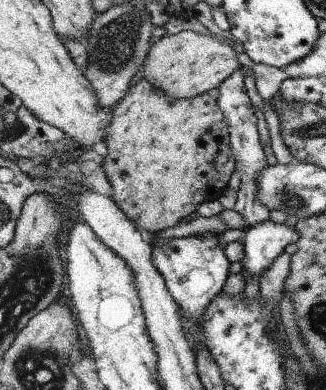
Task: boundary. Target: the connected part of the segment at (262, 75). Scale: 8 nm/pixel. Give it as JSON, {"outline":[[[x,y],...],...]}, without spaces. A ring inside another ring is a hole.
{"outline":[[[245,52],[236,53],[236,58],[243,69],[251,69],[255,72],[255,86],[268,108],[269,100],[278,93],[281,87],[281,82],[289,78],[287,70],[275,66],[263,65],[261,63],[254,63]]]}

